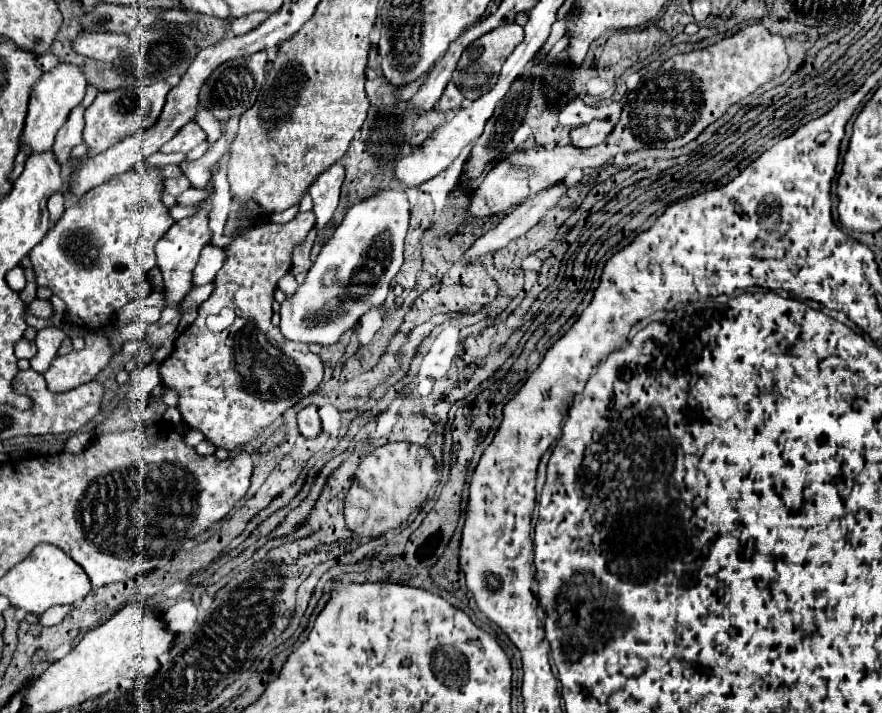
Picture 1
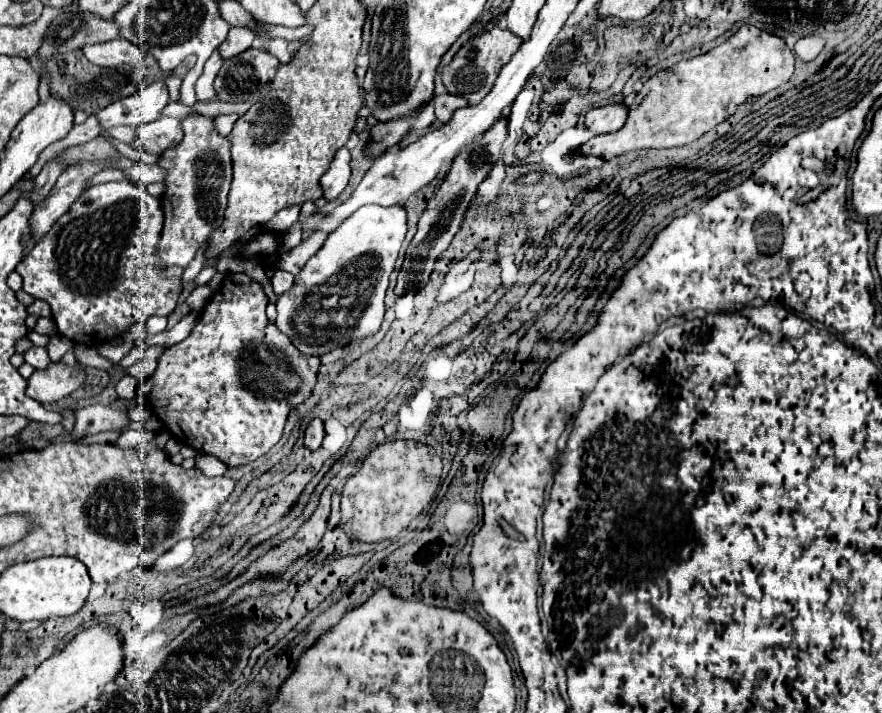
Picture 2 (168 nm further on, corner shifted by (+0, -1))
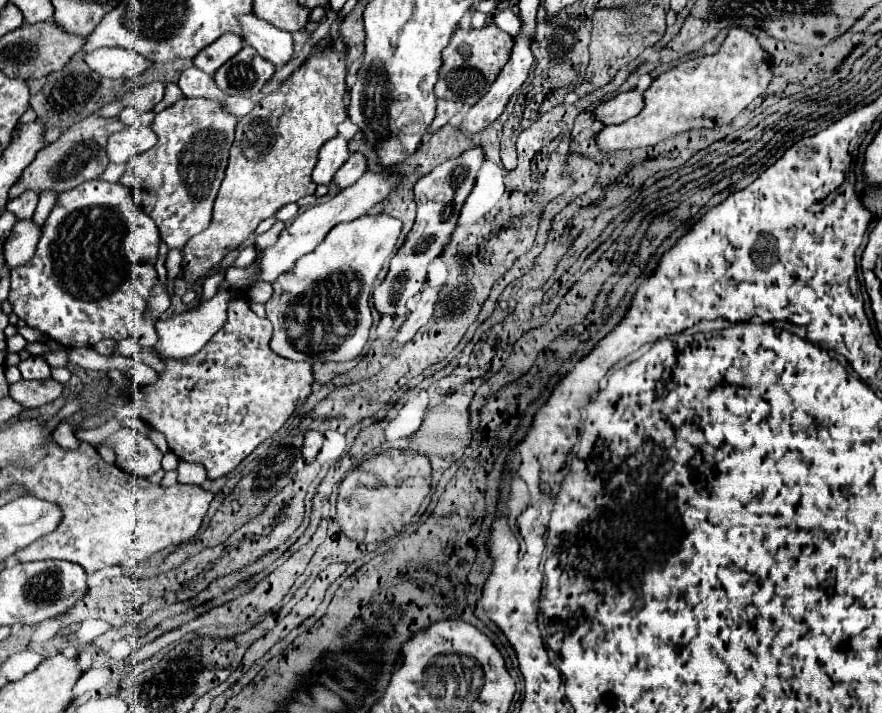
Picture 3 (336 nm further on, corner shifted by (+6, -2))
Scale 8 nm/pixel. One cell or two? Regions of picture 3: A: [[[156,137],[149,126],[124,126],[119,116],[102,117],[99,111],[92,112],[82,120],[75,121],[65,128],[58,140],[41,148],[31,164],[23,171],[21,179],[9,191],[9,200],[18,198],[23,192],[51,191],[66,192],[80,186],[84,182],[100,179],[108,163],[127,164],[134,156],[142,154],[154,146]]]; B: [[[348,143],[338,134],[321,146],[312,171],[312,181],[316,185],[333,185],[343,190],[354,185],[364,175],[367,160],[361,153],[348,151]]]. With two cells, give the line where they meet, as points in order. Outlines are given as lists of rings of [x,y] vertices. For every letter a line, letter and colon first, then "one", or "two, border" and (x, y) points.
A: two, border (125, 127), (120, 131), (112, 133), (107, 138), (105, 152), (109, 162)
B: two, border (351, 153), (333, 175), (331, 184)

